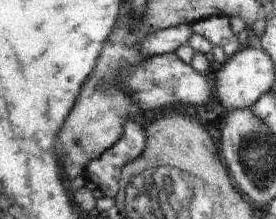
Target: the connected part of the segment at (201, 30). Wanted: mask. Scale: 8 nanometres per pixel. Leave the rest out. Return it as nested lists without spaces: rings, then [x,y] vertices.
[[[212,16],[200,19],[190,27],[193,34],[199,34],[214,46],[222,48],[226,56],[231,56],[240,45],[236,42],[235,35],[230,30],[226,16]]]

